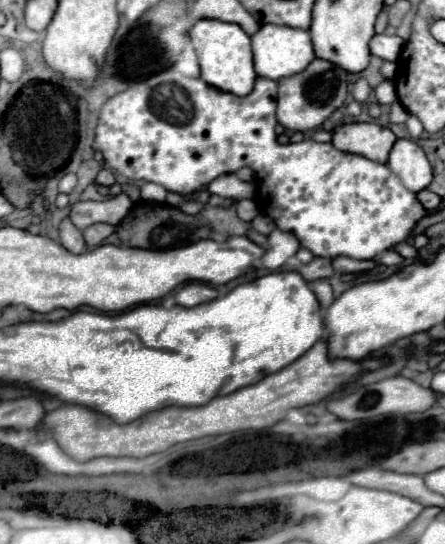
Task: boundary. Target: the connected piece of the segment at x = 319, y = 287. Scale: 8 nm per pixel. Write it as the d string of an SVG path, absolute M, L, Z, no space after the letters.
M316 279L316 281L312 281L310 289L316 293L322 309L326 309L326 307L332 303L332 299L334 299L334 297L332 297L332 287L330 287L330 283L328 283L326 279Z

